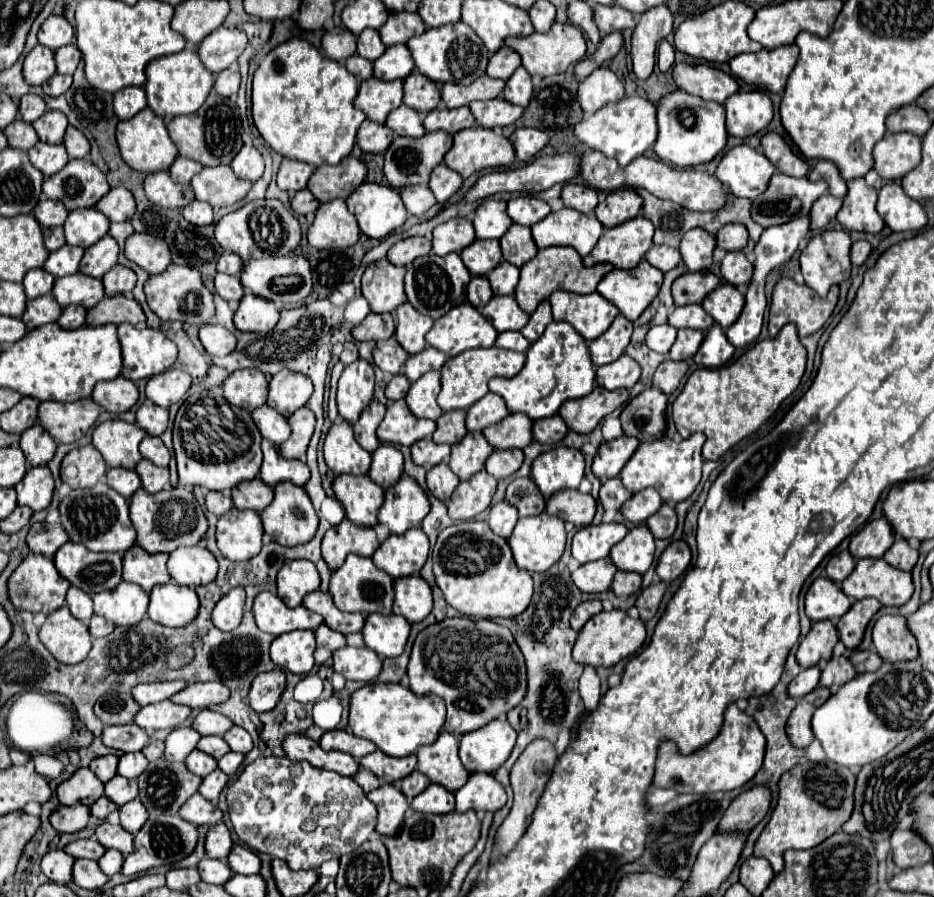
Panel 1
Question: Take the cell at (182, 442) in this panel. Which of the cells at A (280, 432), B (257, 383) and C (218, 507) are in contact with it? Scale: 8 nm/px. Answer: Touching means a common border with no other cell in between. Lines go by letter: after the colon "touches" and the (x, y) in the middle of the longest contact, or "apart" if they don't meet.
A: touches (256, 425)
B: touches (232, 403)
C: touches (222, 490)

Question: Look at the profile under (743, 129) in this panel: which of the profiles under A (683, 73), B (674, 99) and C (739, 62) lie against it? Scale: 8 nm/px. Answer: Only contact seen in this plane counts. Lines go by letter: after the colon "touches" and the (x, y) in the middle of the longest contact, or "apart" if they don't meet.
A: touches (732, 94)
B: touches (725, 119)
C: touches (758, 90)

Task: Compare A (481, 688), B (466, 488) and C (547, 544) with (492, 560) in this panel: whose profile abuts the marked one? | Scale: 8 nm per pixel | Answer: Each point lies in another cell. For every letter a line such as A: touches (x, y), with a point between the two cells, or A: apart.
A: touches (466, 616)
B: touches (466, 519)
C: touches (514, 559)

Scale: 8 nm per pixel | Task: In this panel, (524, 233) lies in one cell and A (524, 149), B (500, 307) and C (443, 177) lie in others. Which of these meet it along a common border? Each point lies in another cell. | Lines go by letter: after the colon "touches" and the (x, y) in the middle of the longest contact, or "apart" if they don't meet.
A: apart
B: apart
C: apart

